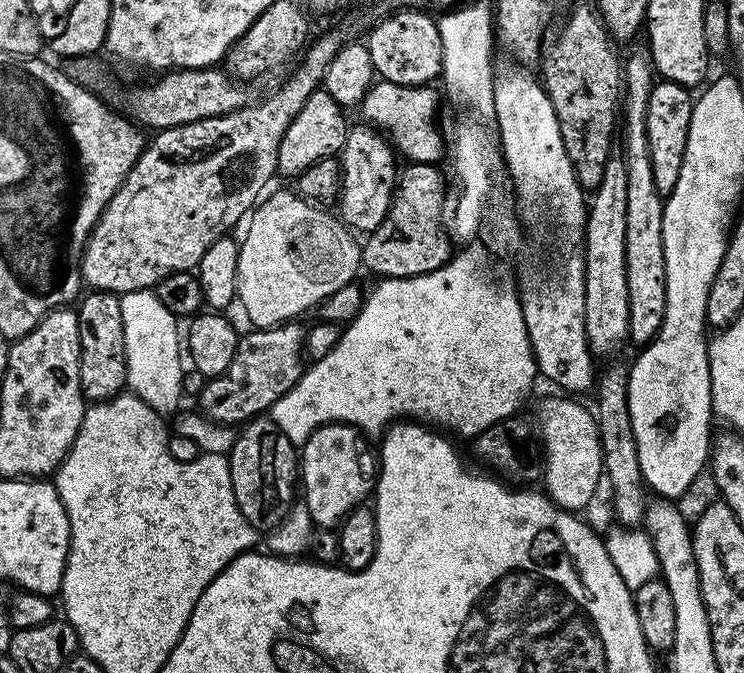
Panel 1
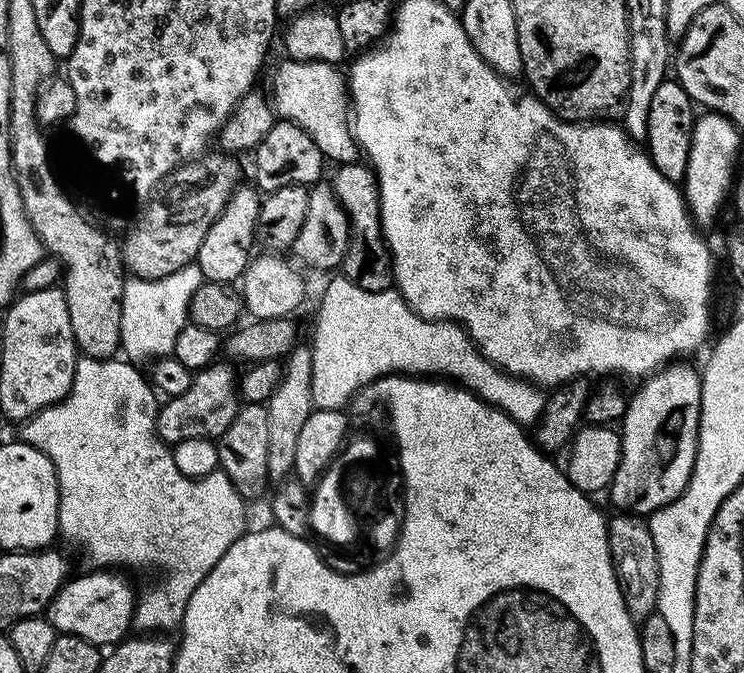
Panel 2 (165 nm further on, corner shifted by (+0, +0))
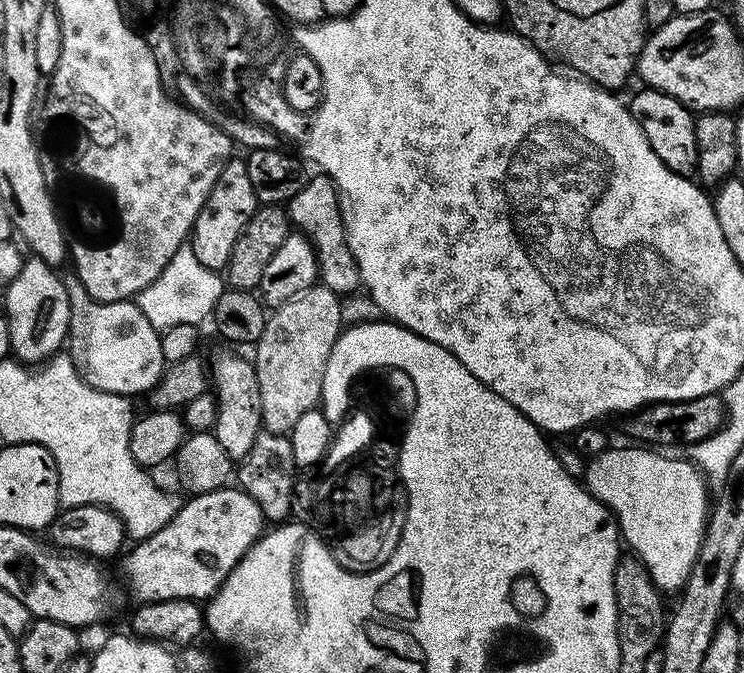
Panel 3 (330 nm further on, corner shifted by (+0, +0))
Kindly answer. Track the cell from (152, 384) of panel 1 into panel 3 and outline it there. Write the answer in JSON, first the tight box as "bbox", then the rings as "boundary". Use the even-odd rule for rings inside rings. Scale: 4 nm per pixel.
{"bbox":[136,243,226,332],"boundary":[[[189,243],[178,248],[166,268],[136,297],[136,303],[144,315],[159,332],[170,326],[194,324],[199,325],[201,321],[215,311],[218,298],[226,290],[223,277],[208,267],[202,266],[195,257],[193,248]]]}

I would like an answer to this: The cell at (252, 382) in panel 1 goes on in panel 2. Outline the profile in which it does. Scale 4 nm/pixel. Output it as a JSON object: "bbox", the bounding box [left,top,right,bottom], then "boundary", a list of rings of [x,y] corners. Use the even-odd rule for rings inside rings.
{"bbox":[156,362,238,446],"boundary":[[[213,362],[193,375],[190,386],[182,394],[159,405],[156,414],[156,433],[171,446],[186,442],[186,438],[220,438],[234,422],[238,411],[238,373],[228,362]]]}

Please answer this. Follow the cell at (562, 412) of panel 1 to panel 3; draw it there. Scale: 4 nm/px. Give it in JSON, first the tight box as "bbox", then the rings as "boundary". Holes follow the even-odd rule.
{"bbox":[583,446,710,593],"boundary":[[[609,446],[604,452],[591,457],[587,461],[583,485],[590,495],[598,498],[616,517],[616,525],[625,545],[630,547],[631,555],[640,559],[646,567],[650,578],[661,593],[679,593],[683,589],[686,578],[698,558],[698,550],[702,546],[704,530],[708,527],[710,511],[709,485],[699,468],[691,459],[675,460],[672,456],[659,456],[659,451],[648,446],[632,446],[636,448],[616,448]]]}

